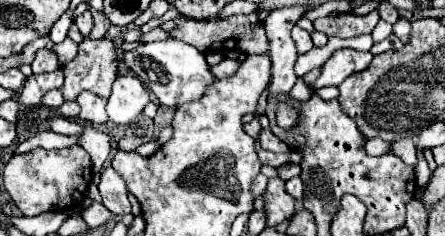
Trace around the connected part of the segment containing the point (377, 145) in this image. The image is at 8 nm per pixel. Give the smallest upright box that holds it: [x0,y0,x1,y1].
[367,140,391,156]

